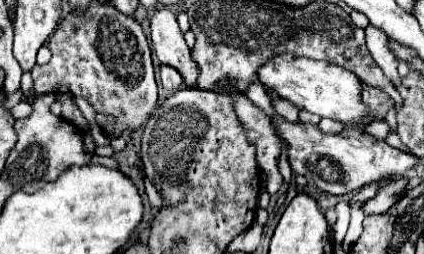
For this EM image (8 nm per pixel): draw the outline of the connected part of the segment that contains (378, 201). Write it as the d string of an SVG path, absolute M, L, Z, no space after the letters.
M395 178L395 180L387 182L385 186L379 186L377 194L371 200L363 202L363 206L361 206L363 214L365 216L375 216L375 214L387 212L391 206L395 206L395 196L403 192L405 184L407 184L407 178Z

